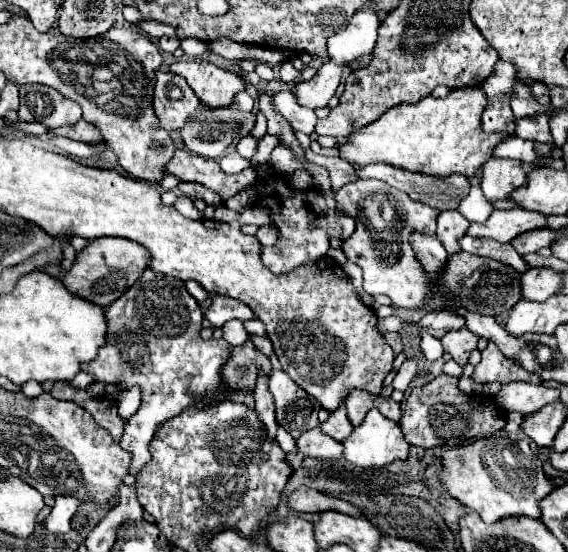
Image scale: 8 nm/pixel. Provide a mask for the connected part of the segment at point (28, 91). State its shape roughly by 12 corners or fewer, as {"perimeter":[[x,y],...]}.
{"perimeter":[[23,84],[19,116],[51,130],[81,108],[49,86]]}

